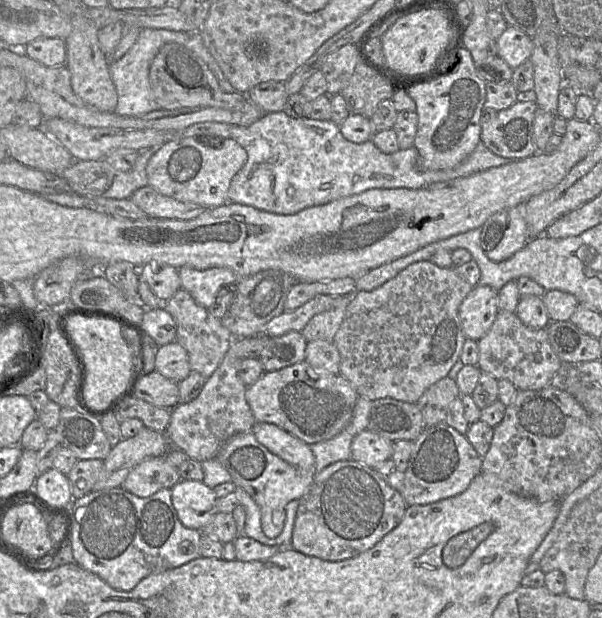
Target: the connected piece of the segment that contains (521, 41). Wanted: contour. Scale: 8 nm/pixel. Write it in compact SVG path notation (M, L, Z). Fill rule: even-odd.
M507 26L496 39L497 55L512 69L530 59L533 51L533 41L530 36L514 26Z

